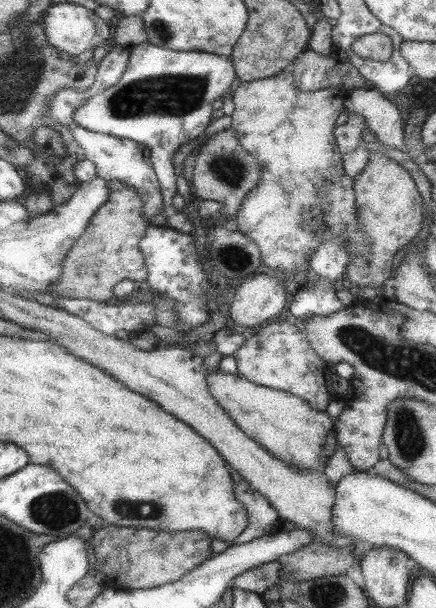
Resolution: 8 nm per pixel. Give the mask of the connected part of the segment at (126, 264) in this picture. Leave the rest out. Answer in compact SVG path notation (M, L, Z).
M112 180L109 182L109 195L105 204L93 218L85 235L71 250L65 260L65 272L57 286L51 291L60 297L71 299L92 299L98 302L112 302L113 288L121 281L145 281L149 273L143 264L140 242L149 229L149 221L141 215L145 201L127 183Z

